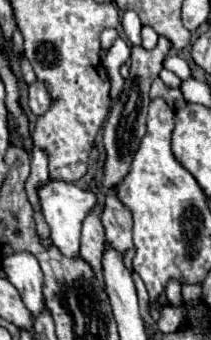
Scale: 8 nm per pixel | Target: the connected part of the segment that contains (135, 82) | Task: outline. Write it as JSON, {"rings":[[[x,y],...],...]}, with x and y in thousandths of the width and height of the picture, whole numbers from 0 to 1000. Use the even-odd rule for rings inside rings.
{"rings":[[[754,112],[744,141],[725,141],[725,147],[687,147],[668,135],[621,141],[611,235],[592,235],[592,259],[583,259],[564,294],[526,312],[517,347],[488,376],[488,424],[507,441],[507,471],[488,488],[488,553],[507,553],[507,559],[536,559],[545,547],[564,547],[592,529],[592,512],[611,512],[630,453],[649,447],[649,429],[668,424],[668,406],[687,400],[687,353],[697,353],[697,324],[706,324],[706,253],[754,224],[801,141],[810,141],[810,129],[782,112]]]}

